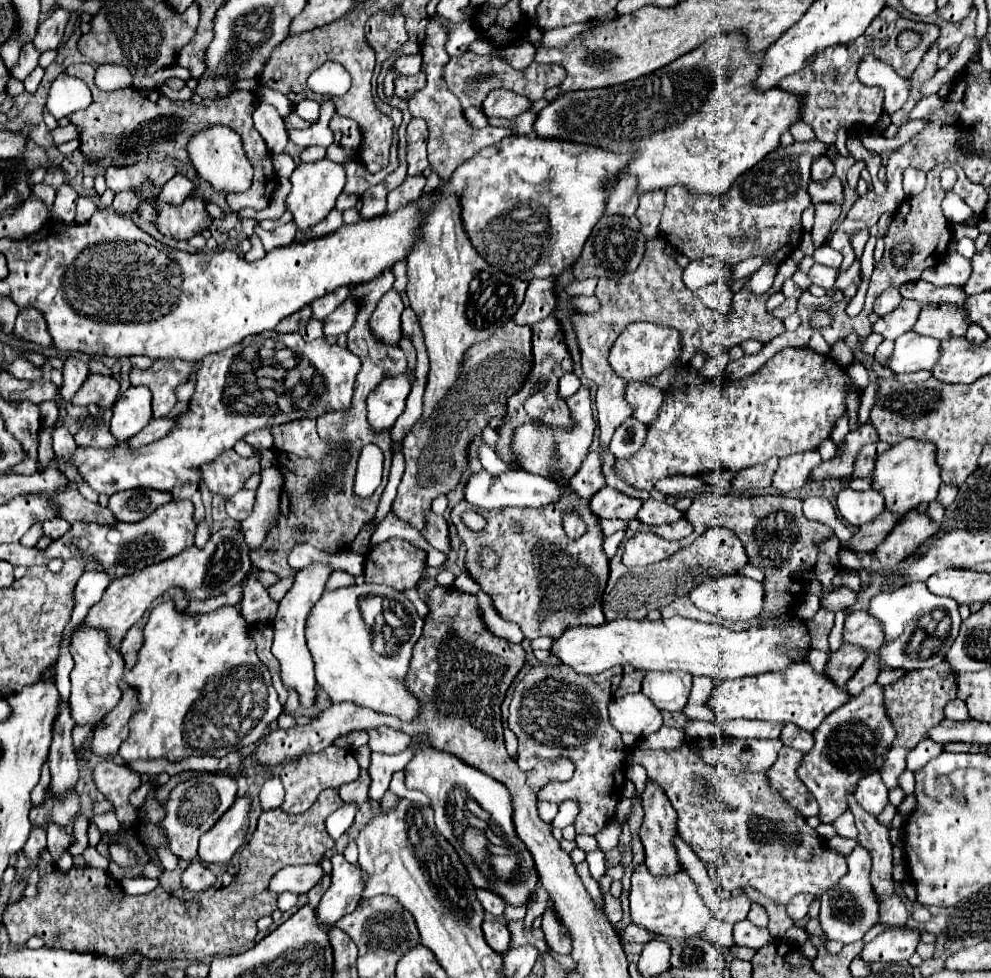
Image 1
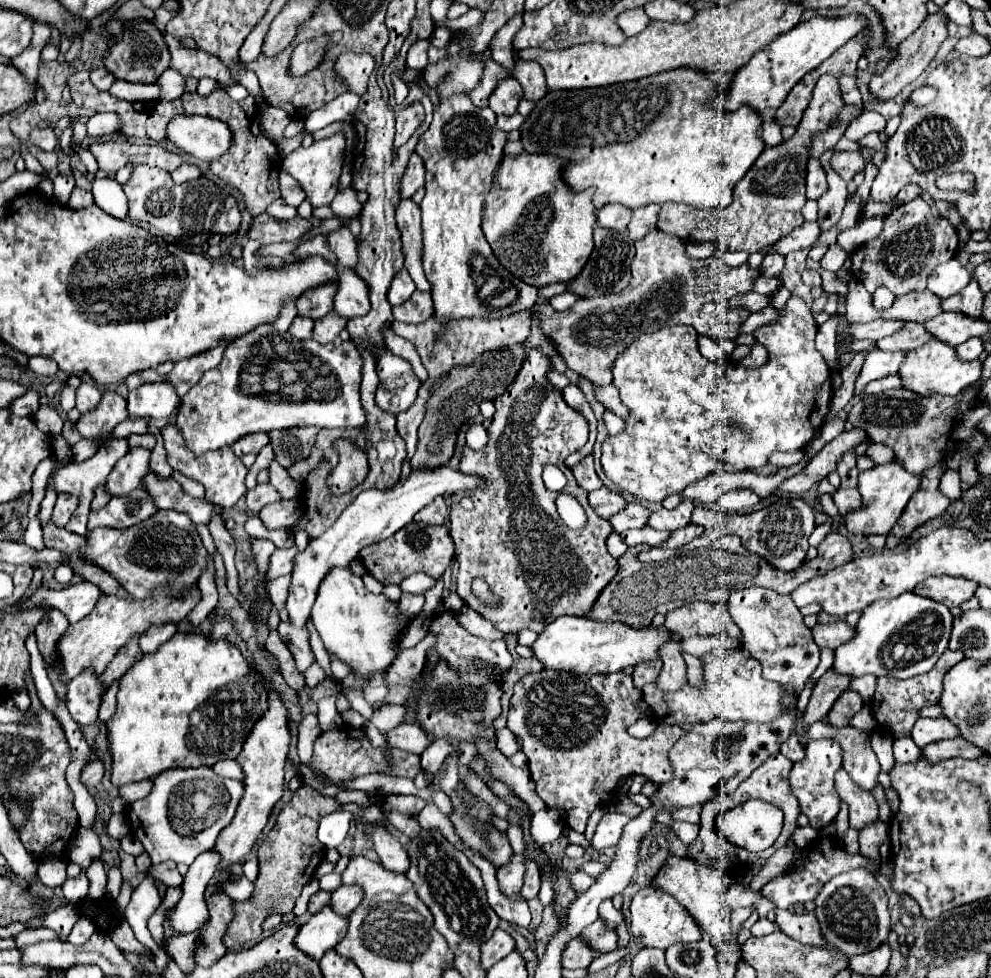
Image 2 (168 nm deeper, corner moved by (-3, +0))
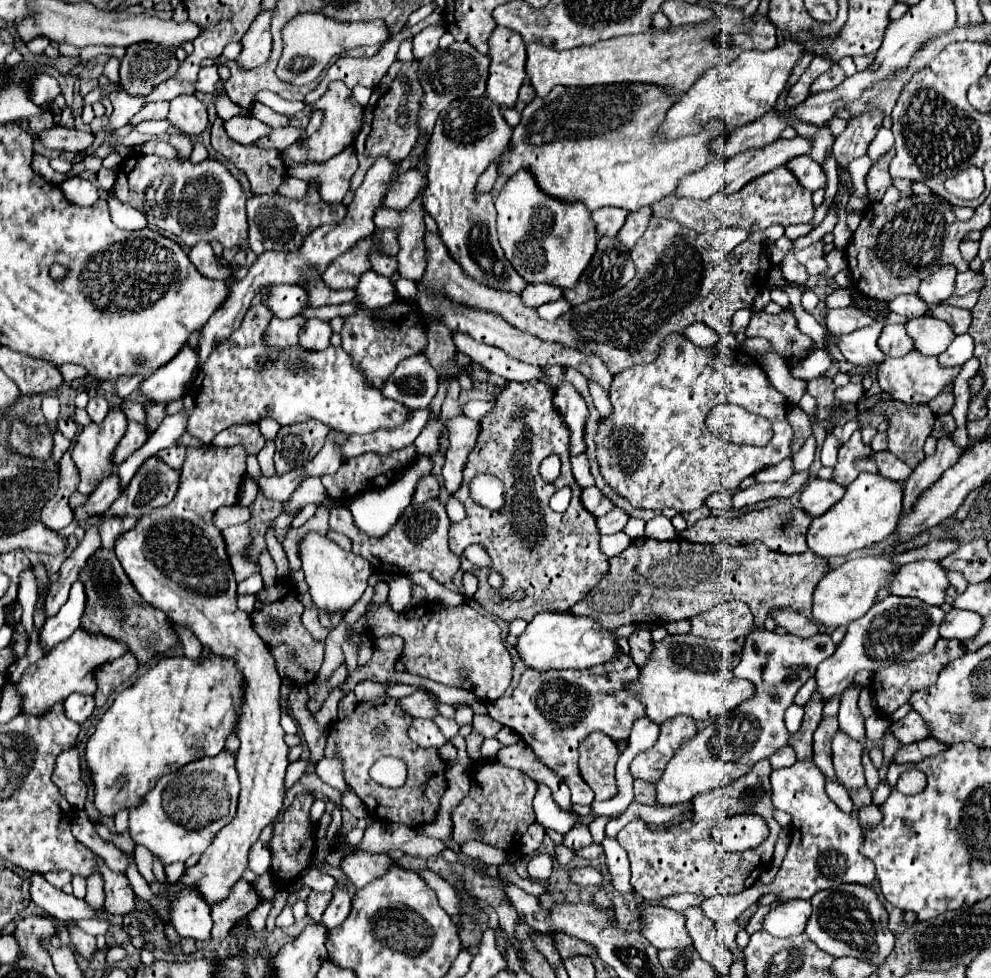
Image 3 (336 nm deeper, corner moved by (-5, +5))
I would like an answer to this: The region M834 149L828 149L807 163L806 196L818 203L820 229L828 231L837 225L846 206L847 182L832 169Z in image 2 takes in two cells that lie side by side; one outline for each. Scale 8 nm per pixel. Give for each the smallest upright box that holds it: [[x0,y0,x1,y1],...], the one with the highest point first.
[[818,149,847,232],[806,158,827,199]]

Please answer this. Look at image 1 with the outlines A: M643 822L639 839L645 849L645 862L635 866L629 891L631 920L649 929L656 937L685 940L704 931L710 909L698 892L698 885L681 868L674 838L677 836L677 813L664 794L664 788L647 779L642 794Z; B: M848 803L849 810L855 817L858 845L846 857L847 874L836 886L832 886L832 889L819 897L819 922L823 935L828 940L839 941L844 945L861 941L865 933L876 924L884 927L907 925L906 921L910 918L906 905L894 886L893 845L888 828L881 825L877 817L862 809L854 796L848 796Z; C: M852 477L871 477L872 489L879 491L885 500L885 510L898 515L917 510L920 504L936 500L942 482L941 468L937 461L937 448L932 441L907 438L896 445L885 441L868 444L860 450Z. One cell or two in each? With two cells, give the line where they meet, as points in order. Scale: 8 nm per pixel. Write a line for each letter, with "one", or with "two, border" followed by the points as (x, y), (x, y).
A: two, border (645, 861), (647, 868), (656, 875), (675, 872), (680, 867)
B: two, border (858, 844), (871, 856), (872, 864), (868, 875), (871, 889), (878, 905), (878, 923)
C: two, border (893, 445), (875, 459), (871, 476)

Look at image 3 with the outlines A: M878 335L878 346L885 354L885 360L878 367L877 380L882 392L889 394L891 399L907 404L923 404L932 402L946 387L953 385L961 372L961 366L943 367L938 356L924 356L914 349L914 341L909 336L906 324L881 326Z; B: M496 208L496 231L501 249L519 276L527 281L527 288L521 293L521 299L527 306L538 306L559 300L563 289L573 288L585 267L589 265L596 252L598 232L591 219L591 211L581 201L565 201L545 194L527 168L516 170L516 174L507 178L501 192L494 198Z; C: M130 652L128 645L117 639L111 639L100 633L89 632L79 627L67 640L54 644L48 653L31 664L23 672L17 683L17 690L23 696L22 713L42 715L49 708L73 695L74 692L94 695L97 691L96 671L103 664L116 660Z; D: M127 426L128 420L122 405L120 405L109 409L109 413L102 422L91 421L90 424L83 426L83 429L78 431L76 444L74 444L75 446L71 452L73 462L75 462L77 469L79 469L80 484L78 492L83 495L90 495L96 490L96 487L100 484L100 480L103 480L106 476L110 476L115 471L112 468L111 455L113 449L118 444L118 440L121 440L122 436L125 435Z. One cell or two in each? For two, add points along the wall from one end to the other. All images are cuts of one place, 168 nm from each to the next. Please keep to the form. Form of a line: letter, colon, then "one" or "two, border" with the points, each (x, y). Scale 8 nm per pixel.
A: two, border (913, 349), (900, 356), (886, 357)
B: two, border (527, 283), (543, 281), (556, 284), (562, 289)
C: one
D: one

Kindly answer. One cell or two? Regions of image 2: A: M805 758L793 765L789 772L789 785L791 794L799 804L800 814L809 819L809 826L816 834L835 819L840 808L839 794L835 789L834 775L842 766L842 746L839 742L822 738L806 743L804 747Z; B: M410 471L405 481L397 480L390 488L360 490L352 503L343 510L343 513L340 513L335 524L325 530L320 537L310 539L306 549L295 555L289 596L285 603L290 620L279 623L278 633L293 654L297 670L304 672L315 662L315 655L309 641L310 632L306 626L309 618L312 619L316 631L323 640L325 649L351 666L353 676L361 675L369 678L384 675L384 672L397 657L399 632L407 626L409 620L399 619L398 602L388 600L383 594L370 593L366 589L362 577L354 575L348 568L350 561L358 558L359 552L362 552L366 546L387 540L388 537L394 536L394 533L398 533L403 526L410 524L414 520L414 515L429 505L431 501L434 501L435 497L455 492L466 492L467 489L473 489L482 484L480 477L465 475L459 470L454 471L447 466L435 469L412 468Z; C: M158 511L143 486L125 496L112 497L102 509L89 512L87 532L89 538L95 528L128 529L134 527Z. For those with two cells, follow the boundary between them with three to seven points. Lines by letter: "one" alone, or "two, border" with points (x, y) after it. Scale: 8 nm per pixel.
A: one
B: two, border (347, 568), (333, 567), (322, 579), (310, 609), (310, 617)
C: one

